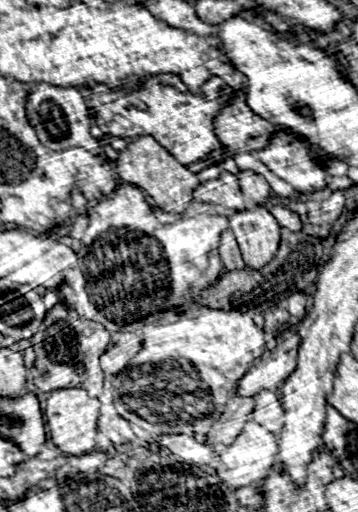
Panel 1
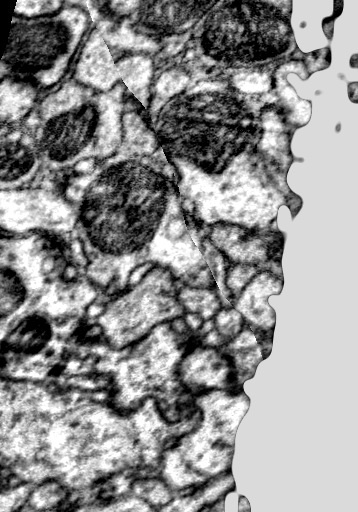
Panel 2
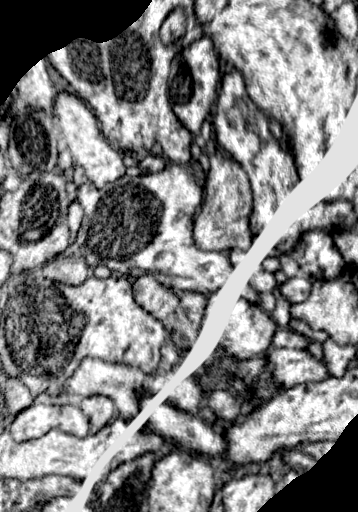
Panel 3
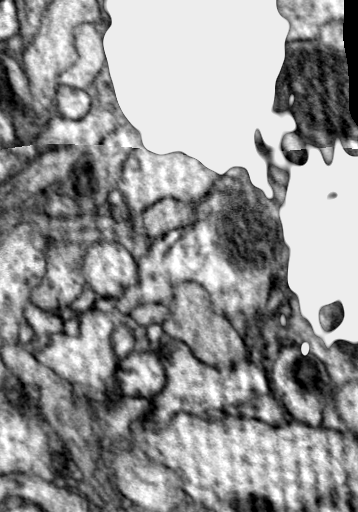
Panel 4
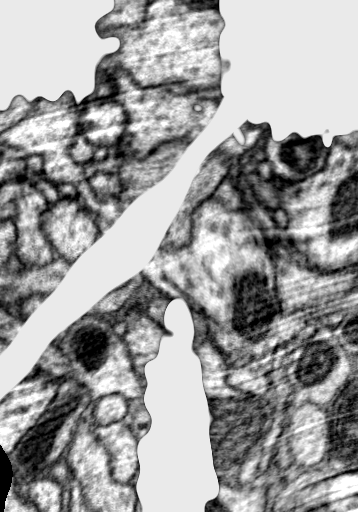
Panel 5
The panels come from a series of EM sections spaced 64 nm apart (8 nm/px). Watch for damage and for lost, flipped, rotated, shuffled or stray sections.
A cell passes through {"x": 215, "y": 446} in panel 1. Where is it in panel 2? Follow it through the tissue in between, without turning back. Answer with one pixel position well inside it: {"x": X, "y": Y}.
{"x": 274, "y": 143}

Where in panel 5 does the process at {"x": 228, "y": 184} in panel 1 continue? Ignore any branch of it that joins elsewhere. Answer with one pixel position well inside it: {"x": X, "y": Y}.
{"x": 105, "y": 185}

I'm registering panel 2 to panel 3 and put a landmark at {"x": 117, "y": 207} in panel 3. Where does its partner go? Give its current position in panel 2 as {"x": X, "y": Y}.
{"x": 106, "y": 206}

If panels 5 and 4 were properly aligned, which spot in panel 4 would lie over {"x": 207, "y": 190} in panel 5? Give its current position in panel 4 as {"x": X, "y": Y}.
{"x": 223, "y": 324}

